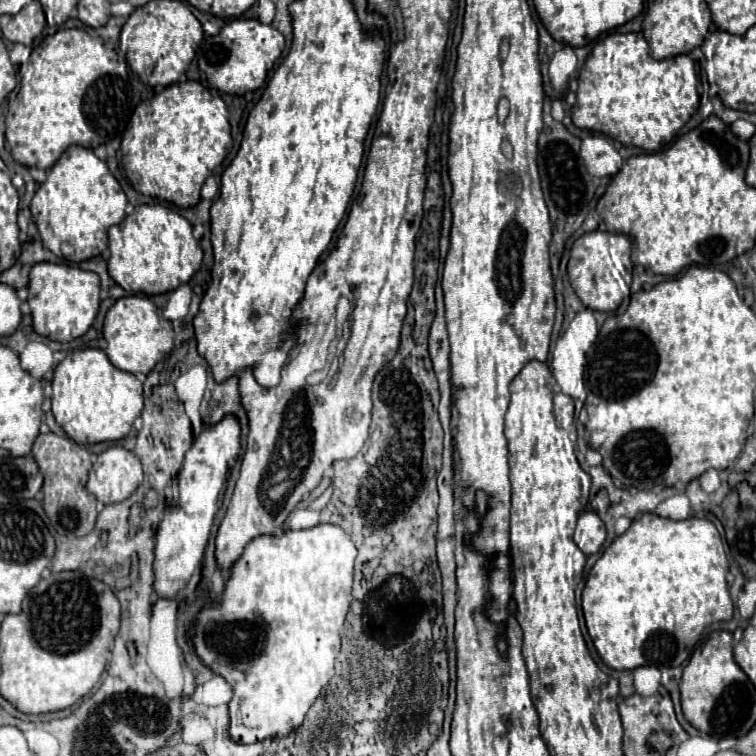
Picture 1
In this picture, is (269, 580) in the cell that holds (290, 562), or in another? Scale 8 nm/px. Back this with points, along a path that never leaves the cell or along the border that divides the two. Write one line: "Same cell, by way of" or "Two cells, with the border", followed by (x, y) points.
Same cell, by way of (275, 568)

